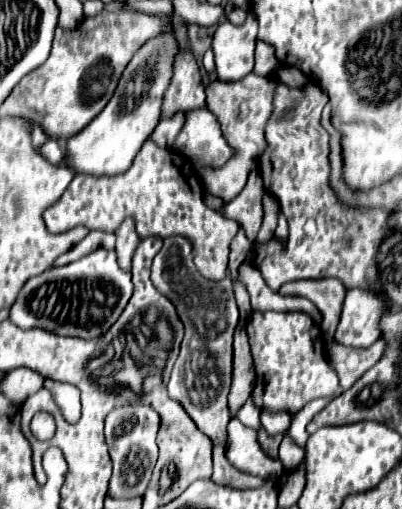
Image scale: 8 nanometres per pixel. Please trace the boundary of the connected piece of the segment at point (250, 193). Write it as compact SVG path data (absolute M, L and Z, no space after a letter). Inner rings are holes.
M259 171L249 173L247 189L243 189L231 203L223 207L223 217L235 219L245 229L245 235L249 241L255 241L261 221L263 221L263 179Z

